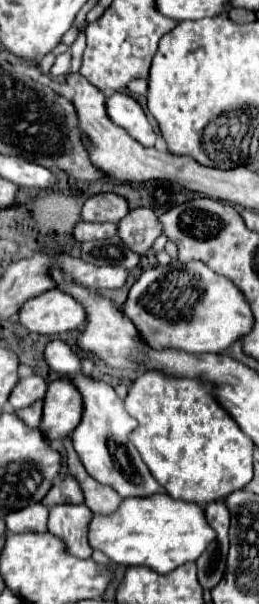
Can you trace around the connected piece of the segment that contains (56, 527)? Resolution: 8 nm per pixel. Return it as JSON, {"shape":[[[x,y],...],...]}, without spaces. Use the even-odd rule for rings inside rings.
{"shape":[[[56,505],[50,511],[48,533],[64,541],[68,555],[88,559],[92,555],[92,549],[86,541],[90,517],[92,511],[86,505]]]}

